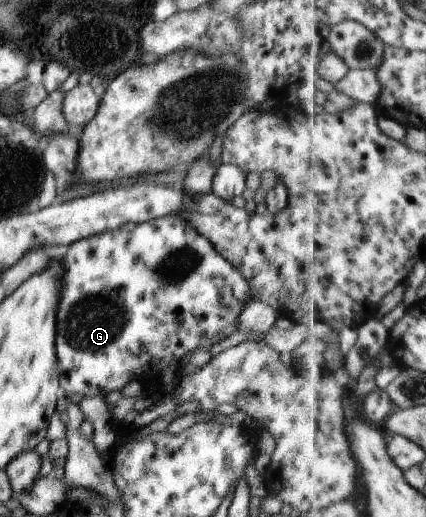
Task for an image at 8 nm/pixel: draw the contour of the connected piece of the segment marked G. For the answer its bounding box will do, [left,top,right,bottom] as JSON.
[56,214,253,397]

